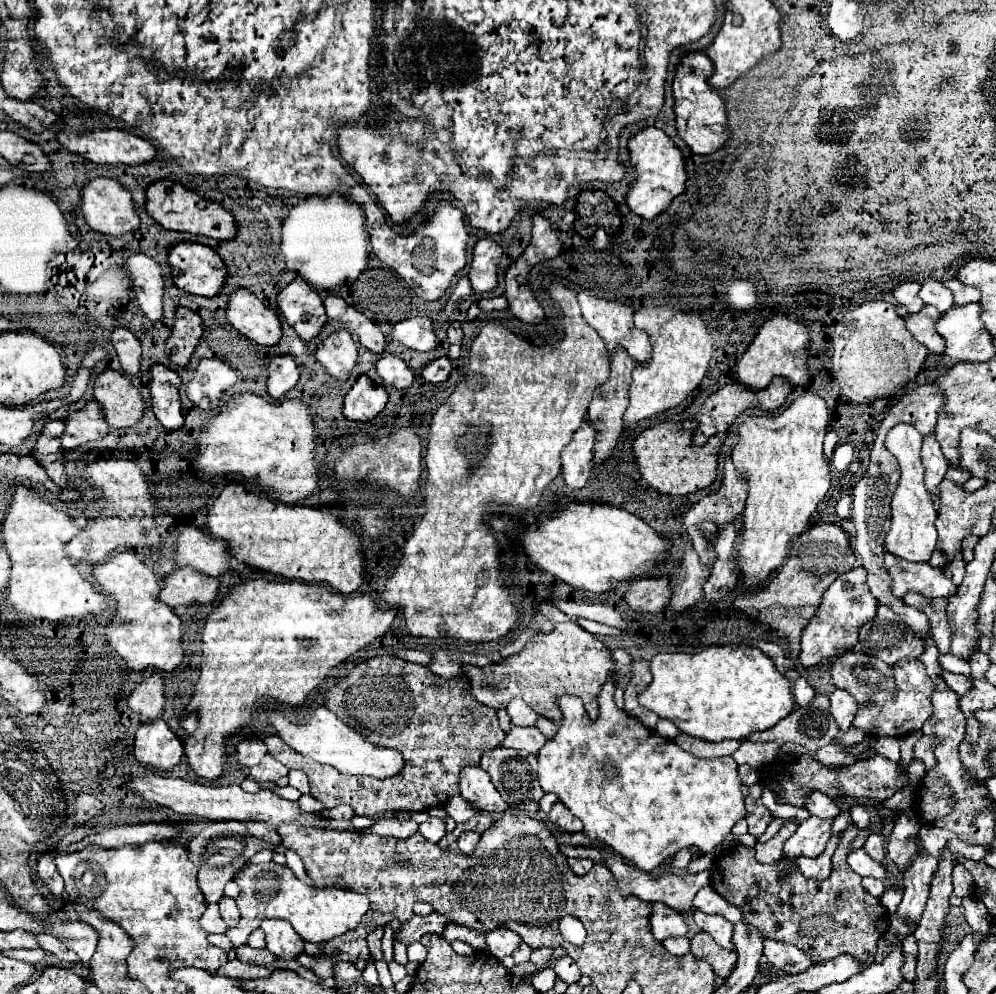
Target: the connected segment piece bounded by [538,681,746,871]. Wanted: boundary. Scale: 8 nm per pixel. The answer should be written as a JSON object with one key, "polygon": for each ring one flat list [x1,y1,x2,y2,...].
{"polygon":[[608,681,600,689,600,717,590,721,584,705,566,695,558,699,562,719,558,731,538,751,538,783,544,793,556,793,558,799,584,823,584,833,600,839,616,849,626,859,644,871,656,869,666,857,680,849,698,847,703,853,712,852,728,837,734,823,746,815,742,799,742,783,734,757,698,759,670,739,662,739,654,729,644,727,636,717,614,705,616,683]]}

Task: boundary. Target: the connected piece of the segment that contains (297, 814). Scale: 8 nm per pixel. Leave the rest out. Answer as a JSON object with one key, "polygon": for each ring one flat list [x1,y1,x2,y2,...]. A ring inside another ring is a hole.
{"polygon":[[142,777,138,781,138,793,148,801,156,805,170,807,178,815,194,817,194,819,212,819,212,821,222,821,222,819,236,819,236,821,270,821,274,827,280,823,296,823,296,825,306,825,306,827,326,827,326,821,320,819,314,813,302,813,296,803,286,801,278,795,274,795,270,789,260,789,258,793,246,793,238,785,200,785,192,783,186,779,174,779,174,777]]}

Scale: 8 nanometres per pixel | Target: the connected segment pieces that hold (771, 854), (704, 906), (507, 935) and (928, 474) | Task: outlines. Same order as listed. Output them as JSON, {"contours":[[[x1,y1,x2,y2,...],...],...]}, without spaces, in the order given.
{"contours":[[[784,819,784,823,782,823,782,829,772,837,772,839,768,839,768,841,764,841,764,843,756,843,756,857,758,857,758,861,760,863,774,863,774,861,778,861,784,853,782,853,782,849,784,849,784,841,792,835,796,831,796,823,794,823,794,819]],[[710,885,702,887,696,897,694,897,694,907,704,911,704,913,720,913,722,917,726,917,730,923,738,923,744,921,742,911,736,905,730,905,722,895,718,895]],[[494,929,486,935,486,943,488,943,488,949,492,955,496,955,498,959,504,959,506,955,512,955,520,947,522,939,518,937,518,933,512,933,510,929,506,929,506,931]],[[928,433,924,437,922,445,922,465,924,465,924,481,930,493,938,493,938,485,944,479,944,473,948,471,946,459,942,457,942,449,934,437,934,433]]]}

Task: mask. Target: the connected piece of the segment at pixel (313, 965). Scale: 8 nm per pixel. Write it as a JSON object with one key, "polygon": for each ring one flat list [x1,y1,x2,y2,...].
{"polygon":[[302,953,298,959,296,959,300,965,304,965,306,969,310,969,312,973,316,973,318,977,330,977,332,975,332,965,334,961,326,959,326,957,312,957,312,955,306,955]]}

